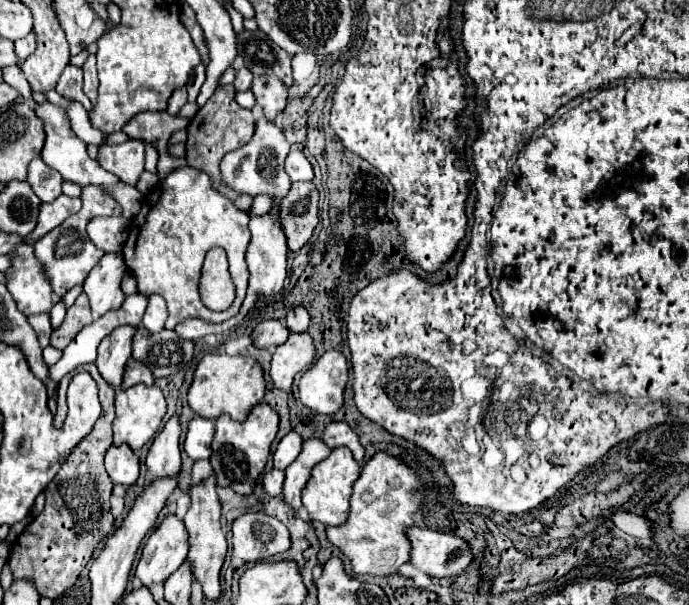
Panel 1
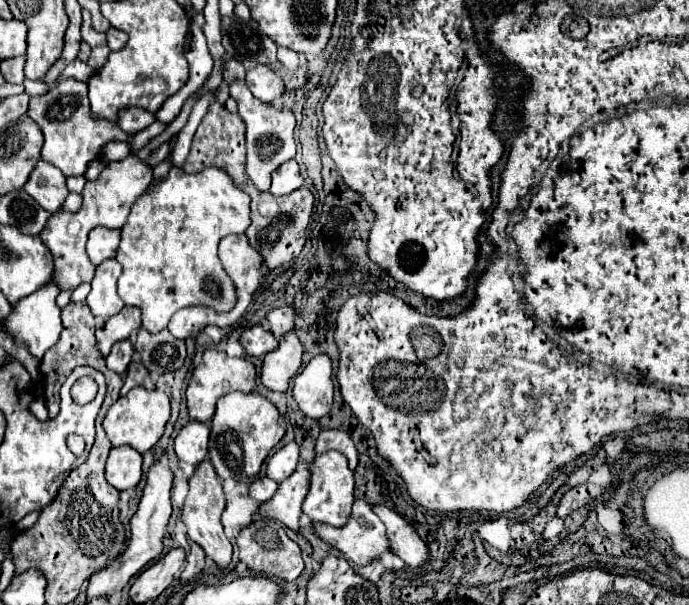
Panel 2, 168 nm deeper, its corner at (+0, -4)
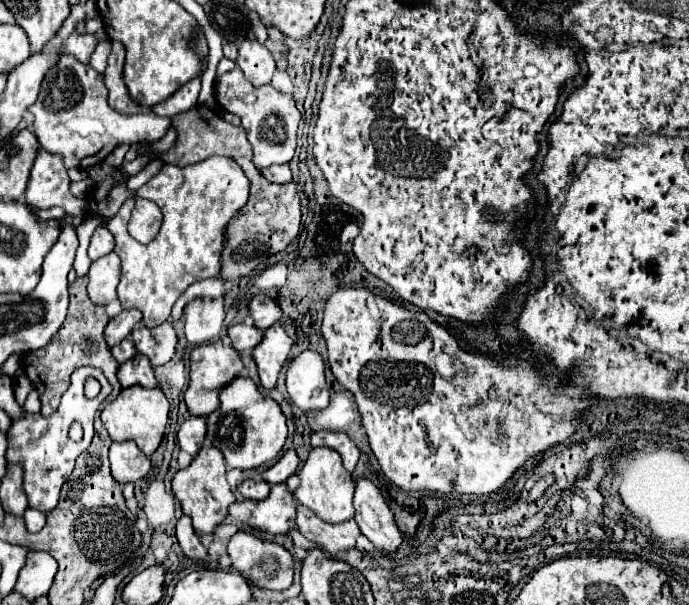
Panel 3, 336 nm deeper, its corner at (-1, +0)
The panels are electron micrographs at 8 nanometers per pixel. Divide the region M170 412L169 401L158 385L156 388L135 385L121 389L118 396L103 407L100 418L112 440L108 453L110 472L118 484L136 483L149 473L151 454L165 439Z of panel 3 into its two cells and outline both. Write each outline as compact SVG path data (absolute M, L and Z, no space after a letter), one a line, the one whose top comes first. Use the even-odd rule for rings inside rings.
M135 385L121 389L118 396L103 407L100 418L112 442L121 443L131 440L147 457L151 457L151 454L159 448L161 441L165 439L170 412L169 401L158 385L156 388Z
M131 440L121 443L112 442L108 458L110 472L114 480L122 486L141 480L151 468L150 457L147 457Z

